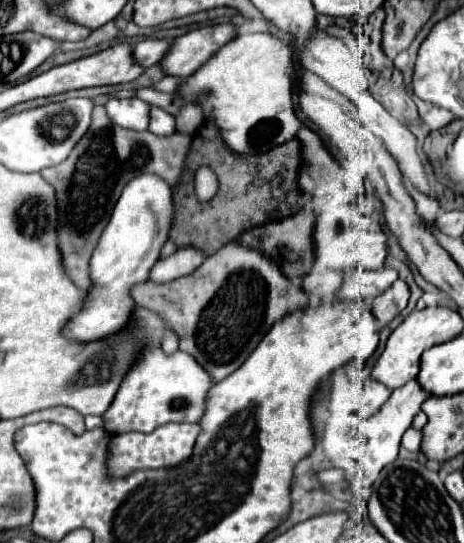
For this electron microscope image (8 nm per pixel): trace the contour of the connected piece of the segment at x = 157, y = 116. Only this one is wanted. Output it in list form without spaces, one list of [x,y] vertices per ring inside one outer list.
[[[153,106],[153,108],[151,108],[149,132],[157,134],[157,136],[171,136],[171,134],[175,132],[175,118],[173,118],[171,114],[167,114],[165,110]]]

